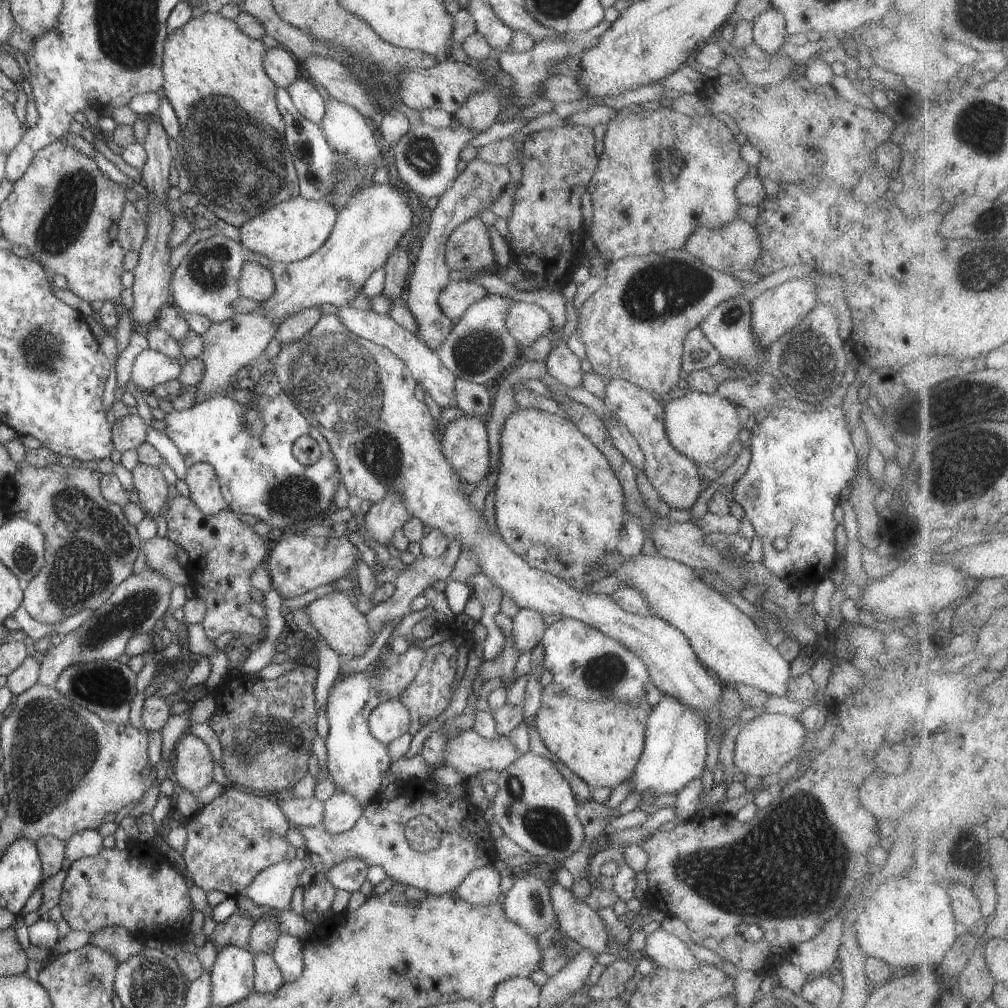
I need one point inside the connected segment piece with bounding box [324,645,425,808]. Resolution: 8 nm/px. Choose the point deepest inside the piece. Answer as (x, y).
(357, 762)

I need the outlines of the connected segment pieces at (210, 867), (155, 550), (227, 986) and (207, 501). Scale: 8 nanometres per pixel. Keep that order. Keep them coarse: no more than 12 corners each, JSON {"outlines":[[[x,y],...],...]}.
{"outlines":[[[232,786],[193,814],[181,856],[204,891],[237,897],[278,863],[275,799]],[[165,536],[141,545],[145,567],[164,574],[173,587],[190,584],[175,561],[176,544]],[[223,945],[210,969],[209,1005],[254,990],[249,950]],[[201,461],[187,467],[189,498],[205,516],[227,508],[217,475]]]}

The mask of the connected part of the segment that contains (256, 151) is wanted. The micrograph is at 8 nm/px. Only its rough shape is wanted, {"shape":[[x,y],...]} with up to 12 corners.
{"shape":[[212,8],[161,90],[198,203],[239,227],[298,195],[261,40]]}

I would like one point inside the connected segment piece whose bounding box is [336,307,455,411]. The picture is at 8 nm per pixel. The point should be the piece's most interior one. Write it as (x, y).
(424, 365)

